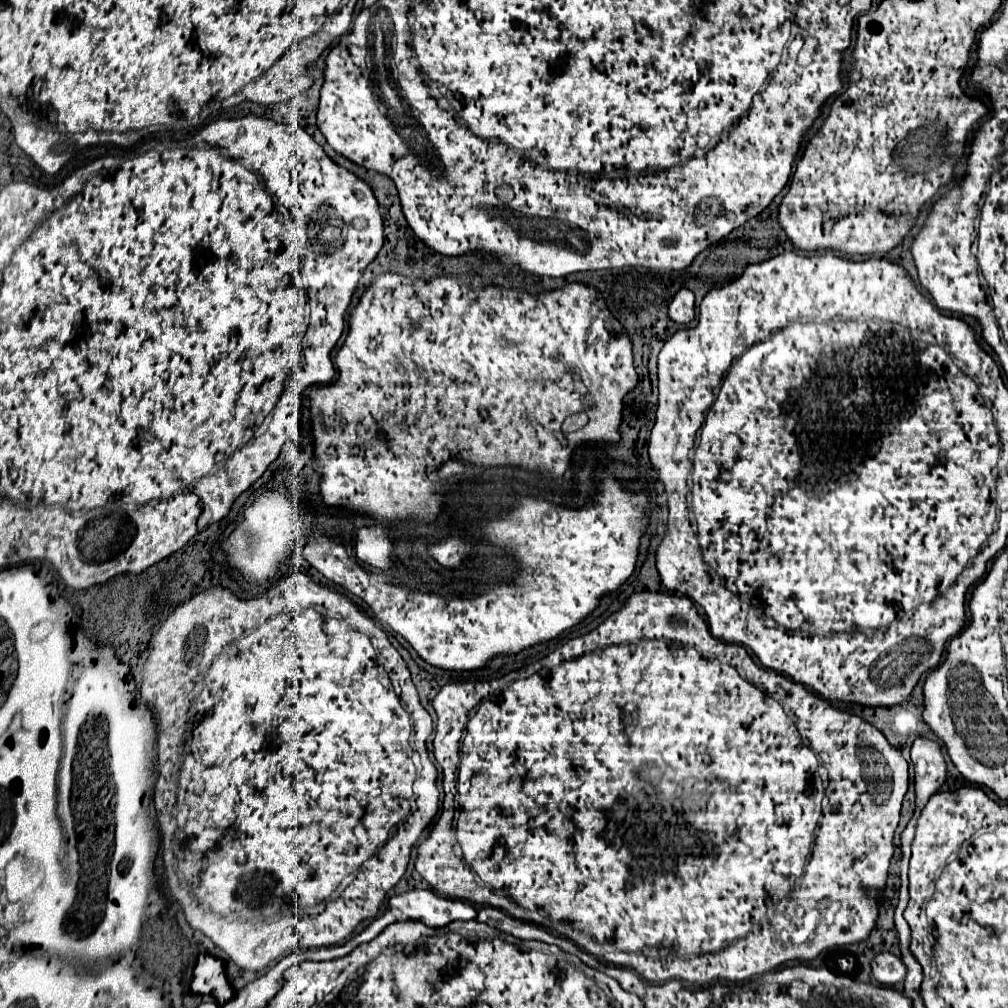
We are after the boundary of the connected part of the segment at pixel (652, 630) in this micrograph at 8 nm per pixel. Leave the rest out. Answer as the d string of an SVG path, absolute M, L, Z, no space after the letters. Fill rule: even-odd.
M637 592L637 594L633 594L633 596L631 596L631 598L629 598L629 600L627 600L627 604L625 604L625 606L623 606L623 608L621 608L621 610L619 610L619 612L615 612L615 614L611 614L611 616L609 616L609 618L607 618L607 620L605 620L605 622L603 622L603 624L601 624L601 626L599 626L599 628L597 628L597 630L593 630L593 632L589 632L589 634L585 634L585 636L579 636L579 637L576 637L576 638L572 638L572 639L570 639L570 640L569 640L569 642L567 642L567 644L565 644L565 646L561 646L561 648L559 648L559 650L561 650L561 652L553 652L553 654L549 654L549 656L547 656L547 658L543 658L543 660L539 660L539 662L535 662L535 664L533 664L533 666L529 666L529 668L523 668L523 670L519 670L519 672L517 672L517 674L519 674L519 676L517 676L517 678L519 678L519 680L515 680L515 682L511 682L511 684L509 684L509 686L505 686L505 688L503 688L503 690L499 690L499 692L495 692L495 694L485 694L485 684L489 684L489 682L455 682L455 684L447 684L447 686L443 686L443 688L441 688L441 690L439 690L439 694L437 694L437 696L435 696L435 700L433 700L433 708L435 708L435 712L437 712L437 718L439 718L439 722L437 722L437 728L435 728L435 740L433 740L433 754L435 754L435 760L437 760L437 762L439 762L439 766L441 766L441 770L443 770L443 792L445 792L445 800L443 800L443 810L441 810L441 816L439 816L439 820L437 820L437 822L435 822L435 826L433 826L433 828L431 828L431 834L429 834L429 838L427 838L427 840L425 840L425 842L421 842L421 844L419 844L419 848L417 848L417 860L415 860L415 870L417 870L417 872L419 872L419 874L421 874L421 876L423 876L423 878L425 878L425 880L427 880L427 882L429 882L429 884L431 884L431 888L433 888L433 890L435 890L435 892L439 892L439 894L443 894L443 896L447 896L447 898L457 898L457 900L471 900L471 902L477 902L477 904L483 904L483 906L493 906L493 908L499 908L499 910L505 910L505 912L507 912L507 914L511 914L511 916L513 916L513 918L519 918L519 920L527 920L527 922L533 922L533 924L539 924L539 926L543 926L543 928L547 928L547 930L551 930L551 932L555 932L555 934L561 934L561 936L567 936L567 938L569 938L569 940L573 940L573 942L575 942L575 944L577 944L577 946L581 946L581 948L583 948L583 950L587 950L587 952L591 952L591 954L593 954L593 956L599 956L599 958L601 958L601 960L605 960L605 962L611 962L611 964L615 964L615 966L629 966L629 968L633 968L633 970L635 970L635 972L637 972L637 974L641 974L641 976L643 976L643 978L645 978L645 980L649 980L649 982L667 982L667 980L687 980L687 982L701 982L701 984L713 984L713 982L739 982L739 980L747 980L747 978L751 978L751 976L755 976L755 974L765 974L765 972L771 972L771 970L775 970L775 968L779 968L779 966L781 966L781 964L783 964L783 962L789 962L789 960L811 960L811 958L815 958L815 956L817 956L817 954L819 954L819 956L820 956L820 954L822 954L822 952L825 952L825 951L827 951L827 950L830 950L830 949L831 949L831 948L838 948L838 947L843 947L843 946L846 946L846 945L849 945L849 944L853 944L853 942L861 942L861 940L865 940L865 938L867 938L867 936L869 936L869 934L871 934L871 930L873 930L873 928L875 928L875 920L877 920L877 912L879 912L879 908L877 908L877 894L879 894L879 892L881 892L881 890L883 890L883 886L885 886L885 880L887 880L887 870L889 870L889 864L891 864L891 858L893 858L893 850L895 850L895 848L893 848L893 834L895 834L895 828L897 828L897 824L899 824L899 810L901 810L901 802L903 802L903 796L905 796L905 792L907 792L907 786L909 786L909 778L907 778L907 762L905 762L905 758L903 758L903 756L901 756L901 750L899 750L899 748L893 748L893 746L891 746L891 744L889 744L889 742L887 742L887 738L885 738L885 736L883 736L883 734L881 734L881 732L879 732L879 730L877 730L877 728L875 728L875 726L871 726L871 724L869 724L869 722L865 722L865 720L863 720L863 718L859 718L859 716L855 716L855 714L849 714L849 712L841 712L841 710L837 710L837 708L835 708L835 706L833 706L833 704L831 704L831 702L825 702L825 700L823 700L823 698L819 698L819 696L817 696L817 694L813 694L813 692L811 692L811 690L807 690L807 688L805 688L805 686L799 686L799 684L797 684L797 686L795 686L795 684L793 684L793 682L791 682L791 680L787 680L787 678L783 678L783 676L777 676L777 674L775 674L775 672L769 672L769 670L763 670L763 668L759 668L759 666L757 666L757 664L755 664L755 662L753 662L753 660L751 660L751 656L747 656L747 654L745 654L745 656L739 656L739 650L745 650L745 648L743 648L743 646L739 646L739 644L729 644L729 642L723 642L723 640L717 640L717 638L713 638L713 636L711 636L711 634L709 634L709 628L707 628L707 624L705 624L705 622L703 622L703 618L701 618L701 616L699 616L699 612L697 612L697 608L695 608L695 606L693 606L693 602L691 602L691 600L689 600L689 598L685 598L685 596L669 596L669 594L659 594L659 592ZM701 650L721 650L721 652L727 652L727 662L729 662L729 664L727 664L727 662L721 662L721 658L707 658L707 656L713 656L713 654L701 654ZM475 706L477 706L477 712L475 712L475 714L473 714L473 718L469 718L469 714L471 714L471 710L473 710L473 708L475 708ZM815 775L816 775L816 776L820 776L820 777L821 777L821 778L822 778L822 779L823 779L823 780L824 780L824 782L825 782L825 784L826 784L826 789L825 789L825 793L826 793L826 795L827 795L827 798L829 798L829 812L825 812L825 814L823 814L823 816L821 816L821 800L823 800L823 792L817 792L817 790L815 790L815 784L813 784L813 778L815 778ZM501 838L505 838L505 854L501 854ZM827 902L839 902L839 910L837 910L837 912L835 912L835 906L833 906L833 904L831 904L831 906L829 906L829 908L827 908L827 910L825 910L825 916L833 916L833 924L831 924L831 926L829 926L829 928L827 928L827 930L825 930L825 932L823 932L823 934L815 934L815 936L811 936L811 938L809 938L809 940L807 940L807 936L809 936L809 934L813 934L813 930L815 930L815 928L817 928L817 924L819 924L819 920L823 920L823 912L819 912L819 910L823 910L823 908L825 908L825 904L827 904ZM794 928L795 928L795 932L793 932L793 938L797 938L797 940L807 940L807 942L803 942L803 944L793 944L793 940L791 940L791 934L787 934L787 932L785 932L785 930L783 930L783 932L781 932L781 930L779 930L779 929L787 929L787 930L788 930L788 932L790 932L790 933L791 933L791 932L792 932L792 931L793 931L793 930L794 930Z

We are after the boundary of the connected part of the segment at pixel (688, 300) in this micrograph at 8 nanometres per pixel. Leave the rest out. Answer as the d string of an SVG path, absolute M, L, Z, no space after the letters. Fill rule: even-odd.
M681 288L669 304L669 316L677 324L689 324L695 318L695 296L687 288Z

